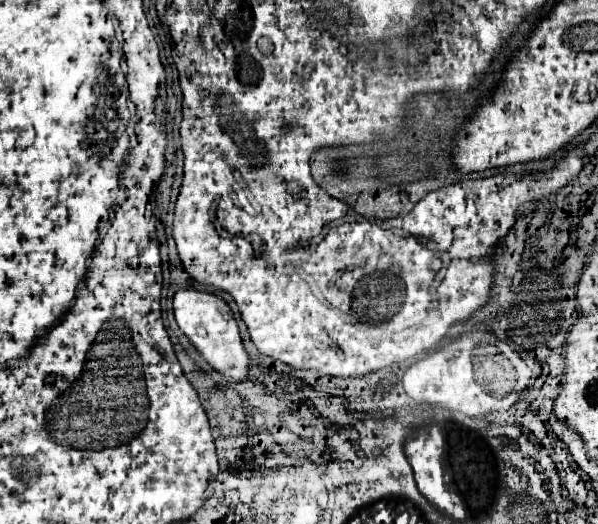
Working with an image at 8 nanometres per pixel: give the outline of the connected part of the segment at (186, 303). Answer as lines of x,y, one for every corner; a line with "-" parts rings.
183,289
183,291
177,291
173,297
173,311
175,311
179,329
187,335
187,339
195,345
195,349
211,365
211,369
215,369
219,375
233,381
247,379
249,365
251,365
249,353
245,351
237,321
233,319
233,313
223,299
205,291

